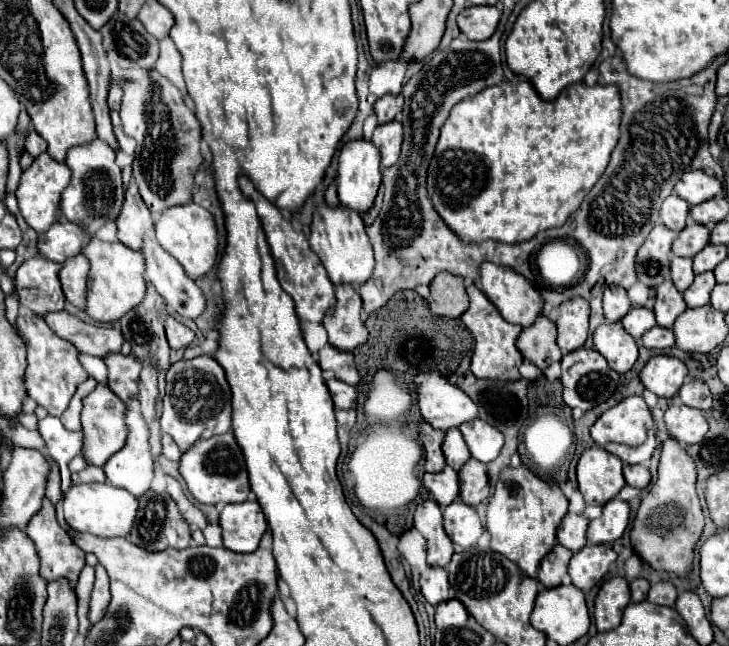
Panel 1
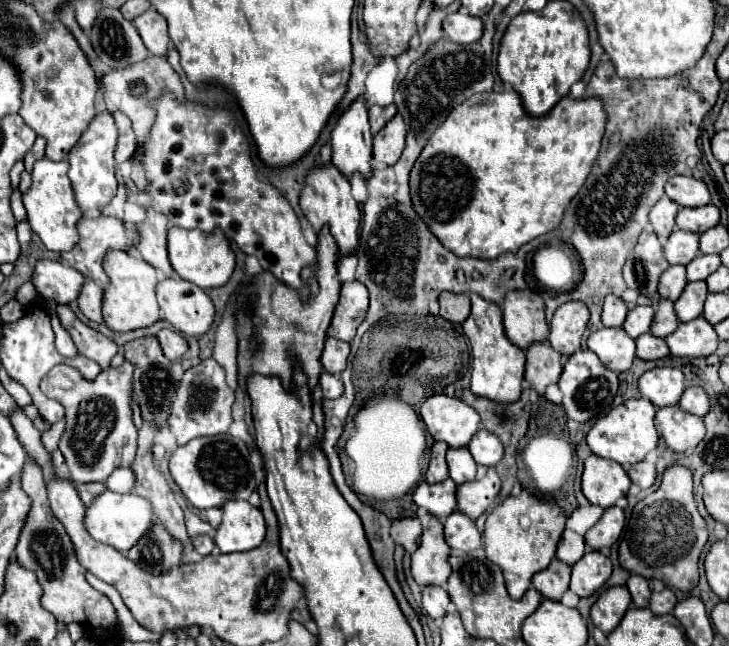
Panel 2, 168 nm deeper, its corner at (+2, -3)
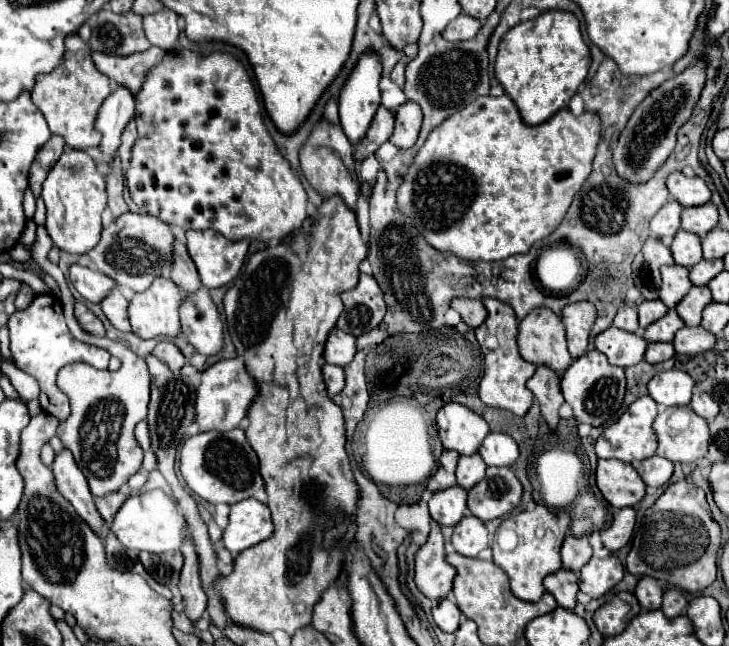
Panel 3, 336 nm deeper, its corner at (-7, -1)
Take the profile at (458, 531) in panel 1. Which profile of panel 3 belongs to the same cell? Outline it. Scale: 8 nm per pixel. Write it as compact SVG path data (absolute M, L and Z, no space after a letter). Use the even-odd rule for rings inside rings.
M463 517L453 531L451 537L453 547L457 549L457 553L465 555L465 557L477 557L477 553L485 547L489 547L489 533L487 527L483 525L483 521L479 521L477 517Z

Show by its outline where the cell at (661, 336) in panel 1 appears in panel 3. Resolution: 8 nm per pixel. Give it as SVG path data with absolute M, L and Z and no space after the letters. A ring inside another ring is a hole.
M649 343L645 351L645 361L649 363L661 363L675 357L675 347L671 343Z

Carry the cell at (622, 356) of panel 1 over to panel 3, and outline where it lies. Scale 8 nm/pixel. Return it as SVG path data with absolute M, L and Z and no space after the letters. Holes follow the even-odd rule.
M609 327L595 337L595 349L607 355L613 365L631 367L637 365L647 349L647 341L639 333L629 333L617 327Z

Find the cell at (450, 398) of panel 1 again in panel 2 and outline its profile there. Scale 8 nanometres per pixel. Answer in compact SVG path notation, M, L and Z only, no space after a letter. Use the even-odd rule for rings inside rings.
M446 395L428 397L420 415L434 441L444 441L452 449L468 447L472 435L480 429L480 415L460 399Z

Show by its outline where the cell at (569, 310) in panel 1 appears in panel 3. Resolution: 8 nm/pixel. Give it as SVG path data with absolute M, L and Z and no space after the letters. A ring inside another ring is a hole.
M579 301L567 305L561 313L561 321L567 333L567 347L573 357L581 357L587 351L591 327L597 319L597 309L591 301Z

